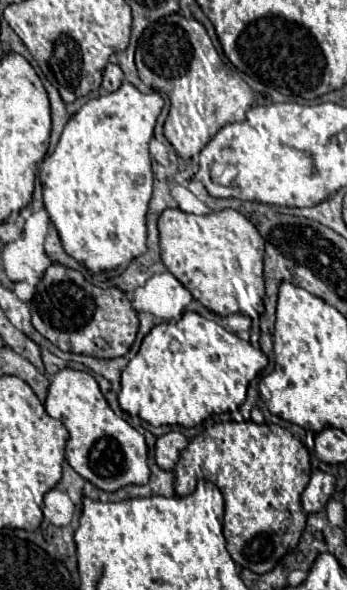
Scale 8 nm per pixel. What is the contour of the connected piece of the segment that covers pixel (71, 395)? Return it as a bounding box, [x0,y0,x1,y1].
[46,369,150,493]

